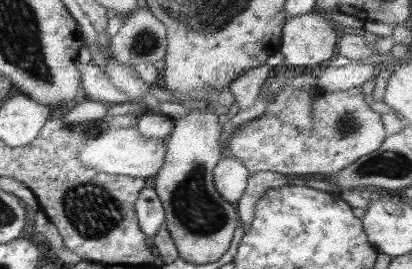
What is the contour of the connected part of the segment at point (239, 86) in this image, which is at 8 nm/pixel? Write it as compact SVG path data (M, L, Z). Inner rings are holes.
M263 64L244 72L228 84L228 91L240 110L253 106L257 96L261 96L261 86L268 76L269 69L269 66Z

